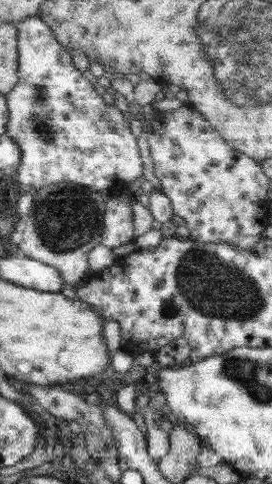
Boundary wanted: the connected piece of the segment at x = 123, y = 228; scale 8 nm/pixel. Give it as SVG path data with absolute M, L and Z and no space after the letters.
M133 197L108 198L102 218L99 243L106 248L116 248L134 240L132 224Z

